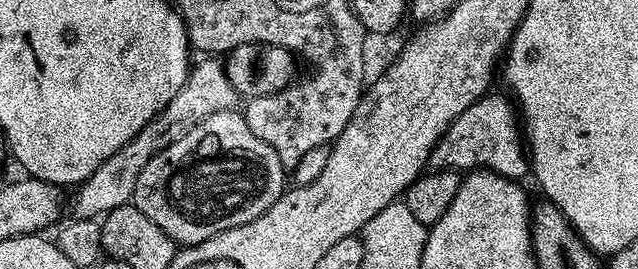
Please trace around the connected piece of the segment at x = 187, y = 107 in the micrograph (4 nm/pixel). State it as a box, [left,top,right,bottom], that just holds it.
[74,56,239,219]

